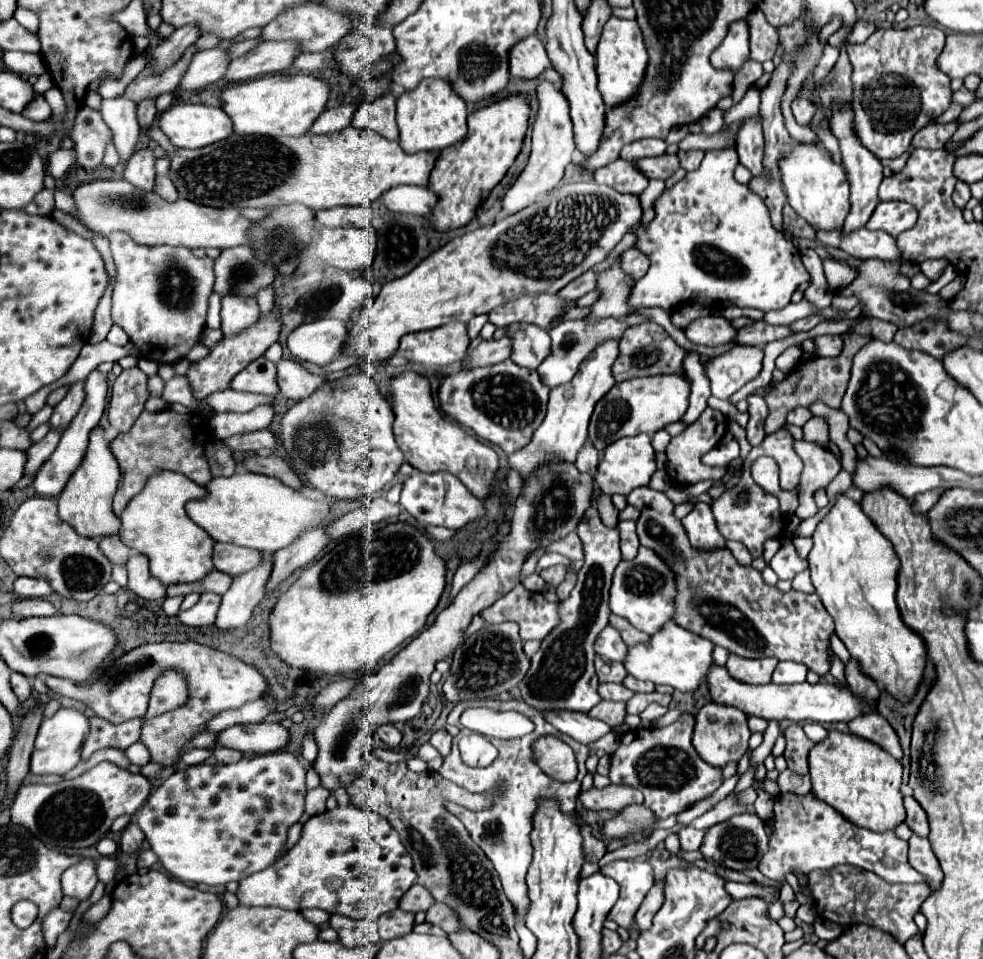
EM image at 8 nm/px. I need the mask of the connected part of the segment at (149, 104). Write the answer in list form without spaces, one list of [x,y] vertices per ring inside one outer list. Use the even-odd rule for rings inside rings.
[[[144,101],[142,105],[138,105],[138,113],[136,115],[138,115],[140,127],[148,129],[154,123],[154,119],[156,119],[156,105],[154,105],[154,101]]]

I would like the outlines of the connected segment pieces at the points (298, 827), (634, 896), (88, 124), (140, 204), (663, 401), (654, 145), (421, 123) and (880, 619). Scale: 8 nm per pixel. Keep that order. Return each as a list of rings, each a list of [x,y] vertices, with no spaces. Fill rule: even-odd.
[[[296,823],[294,827],[290,827],[288,829],[288,839],[286,839],[286,843],[284,843],[284,849],[282,849],[282,855],[284,853],[288,853],[296,843],[298,843],[298,839],[300,839],[300,833],[302,833],[302,823]]]
[[[612,861],[602,867],[602,873],[616,879],[620,885],[620,899],[612,907],[608,919],[616,921],[624,929],[634,927],[634,915],[638,905],[654,885],[654,871],[648,861]]]
[[[86,105],[78,109],[68,137],[74,141],[76,165],[84,169],[96,169],[102,163],[106,145],[112,141],[110,127],[102,121],[102,115]]]
[[[124,179],[84,183],[72,191],[72,199],[76,205],[76,219],[88,225],[88,229],[100,237],[122,231],[138,245],[182,245],[188,249],[226,249],[250,243],[246,241],[246,229],[252,225],[252,221],[244,219],[238,209],[214,209],[188,199],[176,199],[174,203],[168,203],[154,191],[140,191]]]
[[[662,375],[662,377],[638,377],[624,383],[616,383],[606,397],[602,397],[592,413],[588,439],[602,453],[610,443],[632,437],[638,433],[654,435],[668,423],[680,421],[688,409],[690,383],[682,375]]]
[[[656,138],[638,139],[630,145],[626,145],[620,153],[622,159],[628,159],[628,161],[636,161],[636,159],[642,159],[642,157],[655,157],[664,154],[666,151],[666,141]]]
[[[424,79],[416,89],[404,91],[396,99],[396,123],[400,127],[400,145],[406,153],[440,151],[466,135],[466,103],[444,79]]]
[[[846,493],[834,497],[834,507],[818,523],[812,541],[814,545],[808,555],[812,583],[836,623],[838,637],[844,641],[850,655],[858,659],[862,671],[878,681],[880,689],[908,703],[920,685],[926,649],[924,641],[904,625],[896,607],[900,559],[890,541]]]

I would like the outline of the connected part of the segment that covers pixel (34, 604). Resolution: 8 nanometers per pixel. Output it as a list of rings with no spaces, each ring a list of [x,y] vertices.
[[[20,599],[12,605],[12,613],[16,619],[26,619],[26,617],[48,617],[54,615],[56,609],[52,603],[46,599]]]

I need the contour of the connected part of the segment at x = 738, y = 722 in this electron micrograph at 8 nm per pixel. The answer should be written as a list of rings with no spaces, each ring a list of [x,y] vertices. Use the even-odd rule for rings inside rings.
[[[708,703],[698,711],[692,743],[694,743],[694,749],[698,751],[698,755],[712,767],[724,769],[732,761],[738,763],[748,753],[748,739],[750,739],[748,721],[740,709],[718,705],[718,703]]]

